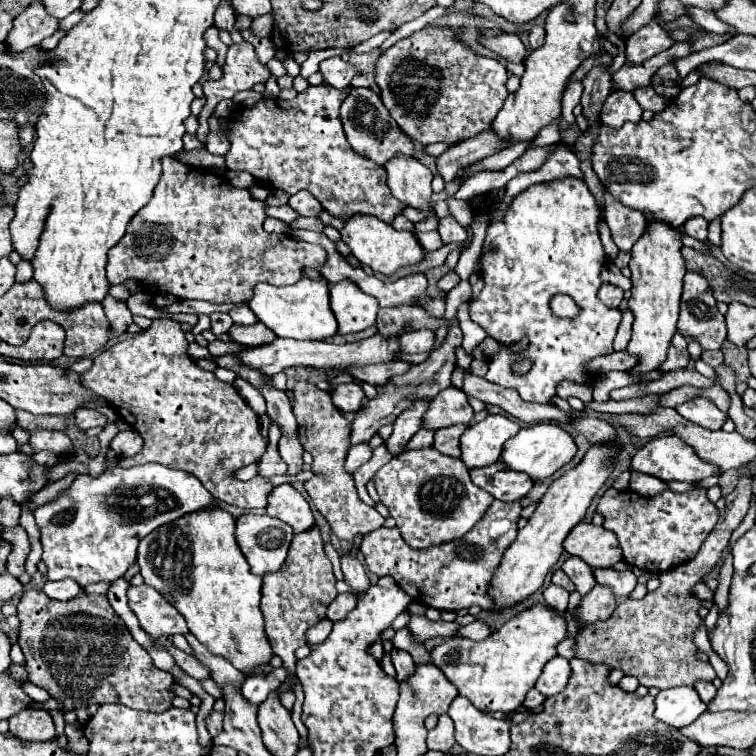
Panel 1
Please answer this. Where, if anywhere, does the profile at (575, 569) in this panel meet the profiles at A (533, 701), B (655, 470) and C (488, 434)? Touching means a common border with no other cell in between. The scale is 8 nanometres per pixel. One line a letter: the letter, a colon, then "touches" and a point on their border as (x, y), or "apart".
A: apart
B: apart
C: apart

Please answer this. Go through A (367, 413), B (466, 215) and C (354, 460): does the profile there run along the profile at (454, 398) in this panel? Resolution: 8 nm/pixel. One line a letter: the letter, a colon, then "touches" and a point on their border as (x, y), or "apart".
A: touches (438, 393)
B: apart
C: apart

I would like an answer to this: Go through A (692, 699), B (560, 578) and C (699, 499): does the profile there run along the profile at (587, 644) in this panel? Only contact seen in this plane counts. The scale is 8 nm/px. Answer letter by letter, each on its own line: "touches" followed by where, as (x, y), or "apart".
A: touches (677, 685)
B: apart
C: touches (700, 546)

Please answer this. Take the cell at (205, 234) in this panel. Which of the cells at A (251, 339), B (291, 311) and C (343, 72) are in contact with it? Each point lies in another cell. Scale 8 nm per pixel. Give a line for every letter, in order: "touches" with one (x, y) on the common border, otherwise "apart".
A: apart
B: touches (273, 284)
C: apart

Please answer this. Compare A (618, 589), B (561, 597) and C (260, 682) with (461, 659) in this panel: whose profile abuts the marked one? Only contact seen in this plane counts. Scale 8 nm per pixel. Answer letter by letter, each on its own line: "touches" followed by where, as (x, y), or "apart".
A: apart
B: touches (553, 608)
C: apart

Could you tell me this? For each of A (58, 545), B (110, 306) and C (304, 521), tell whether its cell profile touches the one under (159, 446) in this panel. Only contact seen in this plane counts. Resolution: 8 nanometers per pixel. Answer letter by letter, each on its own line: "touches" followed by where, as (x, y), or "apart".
A: touches (176, 469)
B: touches (119, 338)
C: touches (268, 496)

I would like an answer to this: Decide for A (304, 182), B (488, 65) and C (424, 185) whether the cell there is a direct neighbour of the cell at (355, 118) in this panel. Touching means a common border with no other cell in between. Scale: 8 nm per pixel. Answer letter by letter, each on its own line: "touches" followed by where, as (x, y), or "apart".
A: touches (346, 134)
B: touches (394, 119)
C: touches (397, 153)

